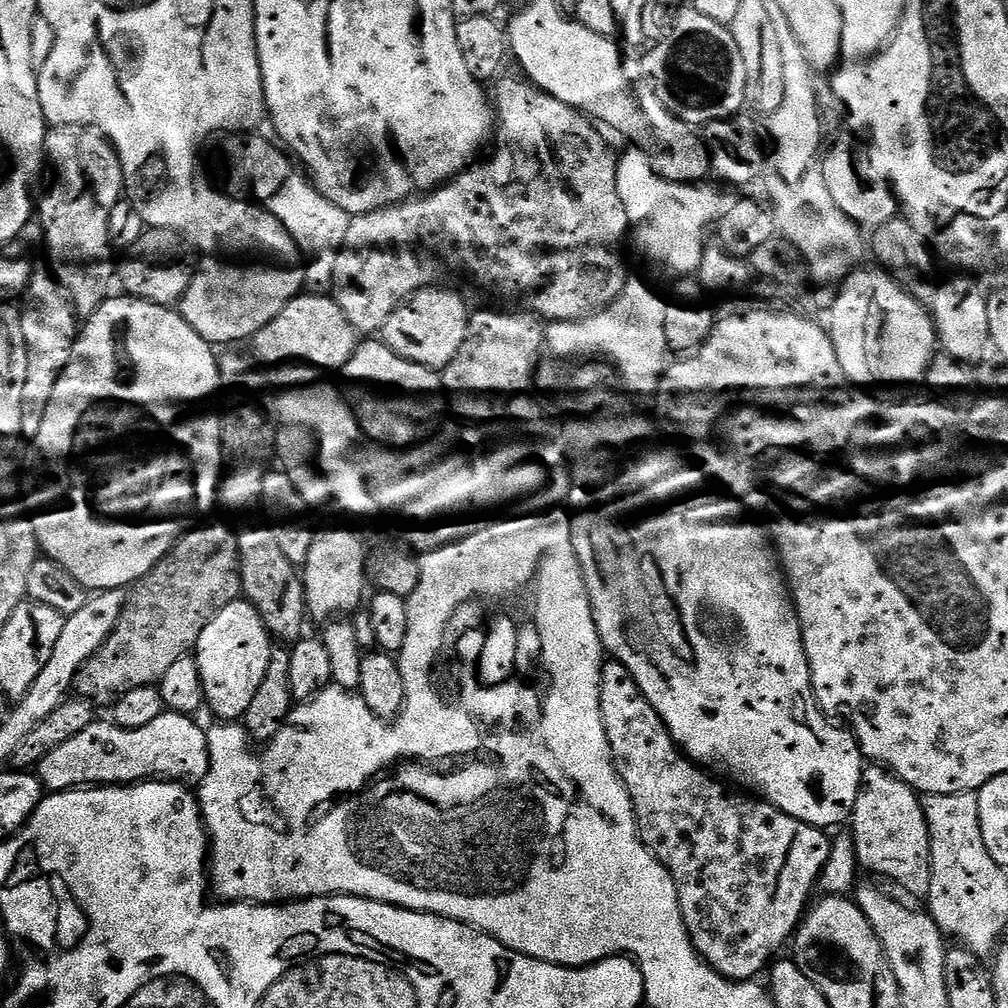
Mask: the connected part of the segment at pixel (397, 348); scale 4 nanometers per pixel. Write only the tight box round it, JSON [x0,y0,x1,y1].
[382,286,470,370]

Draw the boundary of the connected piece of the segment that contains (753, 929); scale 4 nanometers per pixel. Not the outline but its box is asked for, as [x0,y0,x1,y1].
[600,659,832,982]

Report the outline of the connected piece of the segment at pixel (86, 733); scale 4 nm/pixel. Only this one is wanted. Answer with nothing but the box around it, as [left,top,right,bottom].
[38,711,210,793]

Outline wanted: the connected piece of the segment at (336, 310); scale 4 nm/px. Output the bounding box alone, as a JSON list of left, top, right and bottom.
[250,294,357,386]

